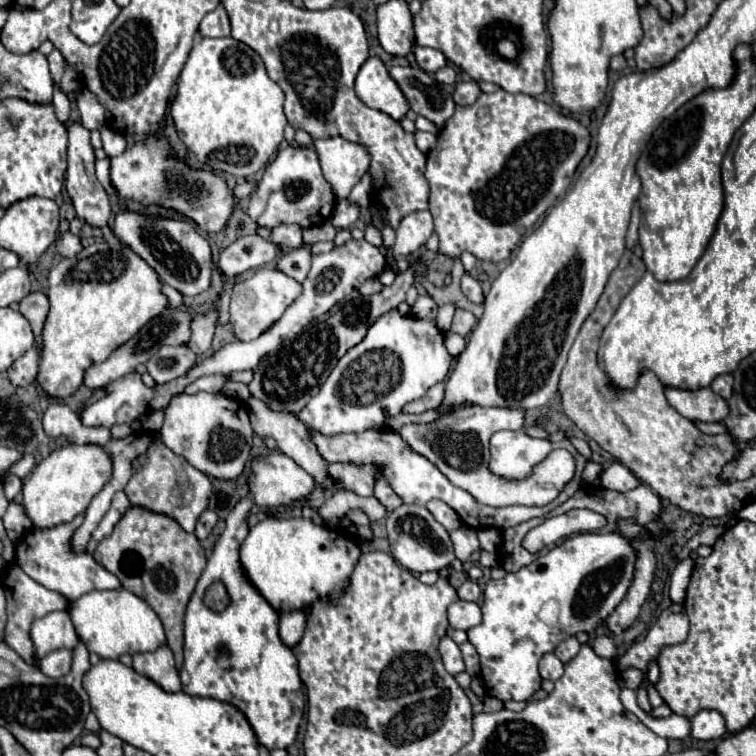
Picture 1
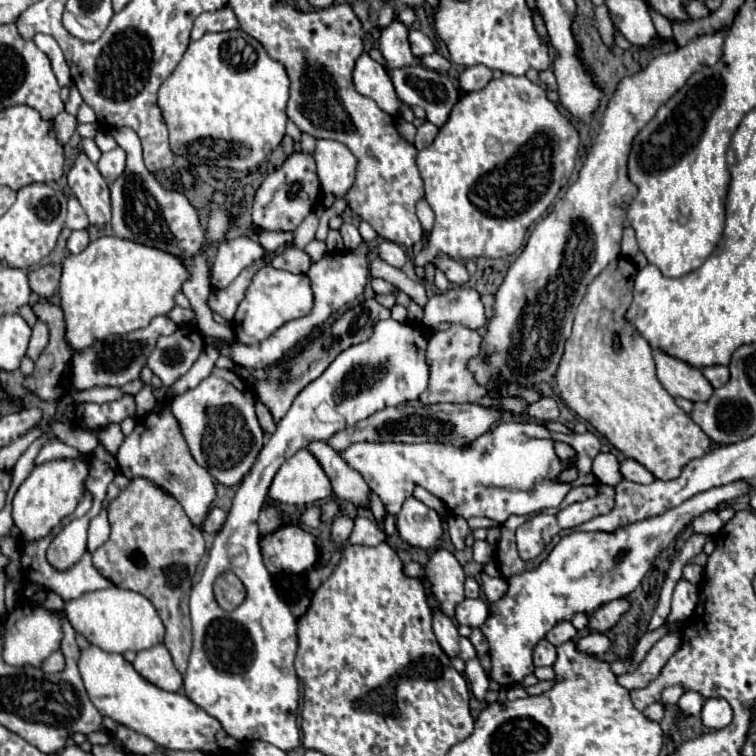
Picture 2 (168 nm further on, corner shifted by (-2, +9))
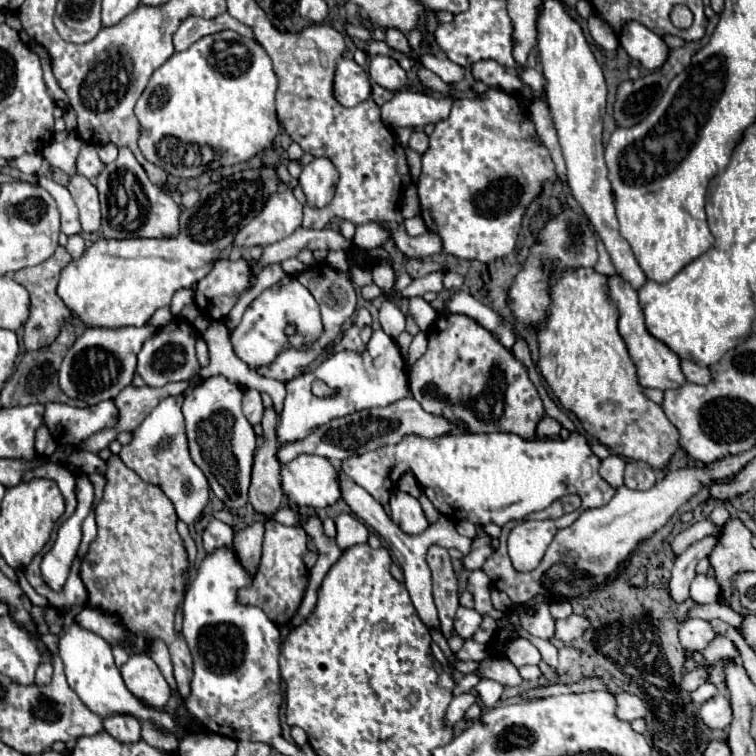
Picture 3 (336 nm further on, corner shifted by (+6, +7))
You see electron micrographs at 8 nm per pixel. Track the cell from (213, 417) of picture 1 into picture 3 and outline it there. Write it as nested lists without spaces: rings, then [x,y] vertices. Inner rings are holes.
[[[215,376],[195,386],[183,402],[191,458],[207,476],[213,494],[229,510],[239,510],[247,504],[247,490],[251,484],[251,466],[255,450],[255,432],[241,412],[241,396],[241,386],[227,382],[223,376]]]

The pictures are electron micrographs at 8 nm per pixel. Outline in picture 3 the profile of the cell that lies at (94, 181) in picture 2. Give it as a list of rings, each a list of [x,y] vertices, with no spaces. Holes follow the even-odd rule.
[[[73,174],[71,182],[69,182],[69,192],[79,208],[79,220],[83,226],[83,232],[93,234],[99,230],[101,224],[101,212],[99,212],[99,196],[97,196],[97,188],[91,184],[91,180]]]

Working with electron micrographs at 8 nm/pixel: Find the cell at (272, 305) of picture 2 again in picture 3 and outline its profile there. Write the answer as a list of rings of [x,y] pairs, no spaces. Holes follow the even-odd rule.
[[[287,276],[287,278],[279,280],[275,286],[263,290],[251,302],[251,306],[243,314],[241,324],[231,334],[231,344],[233,344],[235,354],[251,370],[257,370],[261,366],[269,366],[283,350],[291,350],[291,348],[309,350],[313,346],[315,338],[319,338],[319,334],[323,334],[319,304],[311,296],[311,292],[303,284],[299,284],[299,280],[295,276]],[[287,324],[295,324],[299,328],[299,334],[289,338],[285,334]]]

